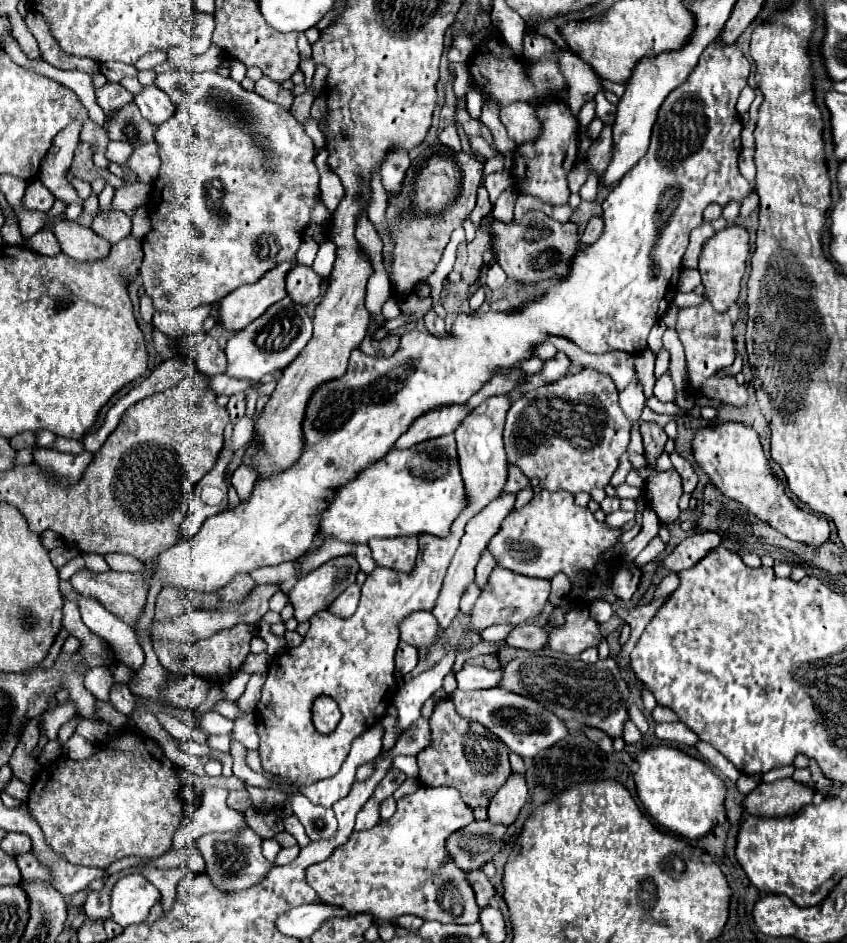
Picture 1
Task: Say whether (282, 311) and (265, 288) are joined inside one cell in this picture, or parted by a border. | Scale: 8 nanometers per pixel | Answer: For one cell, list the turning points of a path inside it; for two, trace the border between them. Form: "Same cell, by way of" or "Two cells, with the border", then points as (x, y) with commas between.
Two cells, with the border (231, 335), (241, 332), (253, 320), (258, 320), (259, 316), (264, 315), (267, 308), (272, 307), (273, 304), (276, 304), (288, 295)

